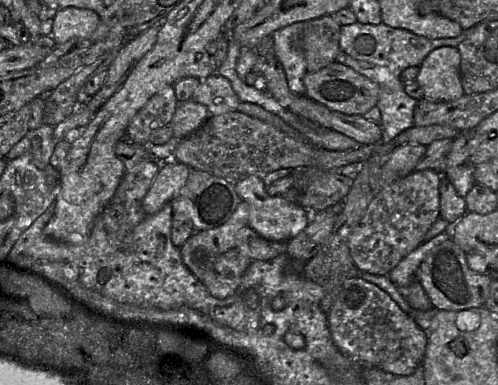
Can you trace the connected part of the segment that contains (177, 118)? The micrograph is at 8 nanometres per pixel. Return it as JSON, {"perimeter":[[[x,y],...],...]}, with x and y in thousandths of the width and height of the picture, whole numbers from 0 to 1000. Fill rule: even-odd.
{"perimeter":[[[386,257],[357,265],[351,294],[339,319],[347,353],[365,361],[400,335],[420,304],[412,273]]]}

